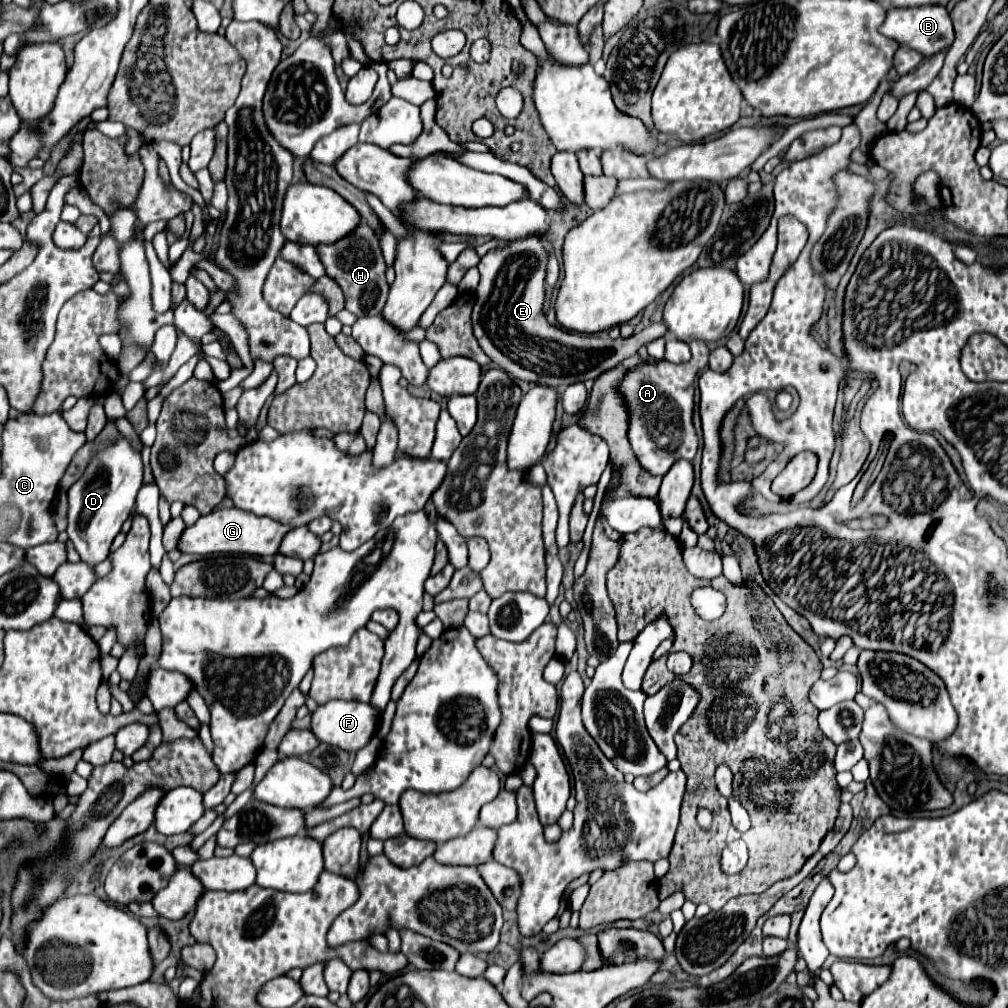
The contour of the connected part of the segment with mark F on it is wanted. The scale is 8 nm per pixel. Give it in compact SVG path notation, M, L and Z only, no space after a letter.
M331 700L327 704L317 706L317 710L311 714L311 732L317 736L319 742L325 742L329 746L347 750L347 752L357 752L369 740L375 736L379 726L379 716L369 704L363 702L347 702L347 700Z

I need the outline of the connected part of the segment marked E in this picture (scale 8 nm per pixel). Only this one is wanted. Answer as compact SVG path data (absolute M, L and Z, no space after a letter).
M539 234L525 236L519 242L509 242L501 250L487 252L479 262L481 282L477 286L477 300L473 306L473 332L483 352L507 374L519 380L565 388L575 382L593 380L611 366L621 364L625 358L637 354L643 344L653 342L667 334L663 322L651 324L631 338L611 340L599 334L571 334L547 322L543 314L545 302L545 274L549 248Z

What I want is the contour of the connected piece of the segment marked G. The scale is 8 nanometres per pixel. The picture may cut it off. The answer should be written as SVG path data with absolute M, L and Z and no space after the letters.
M219 508L207 516L201 516L193 526L187 526L179 536L177 550L189 554L213 554L213 552L237 552L237 554L253 554L253 556L273 556L287 534L289 526L275 522L271 518L259 518L251 512L235 510L235 508Z

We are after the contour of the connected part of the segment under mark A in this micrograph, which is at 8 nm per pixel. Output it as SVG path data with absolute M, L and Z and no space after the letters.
M701 340L690 342L693 358L687 364L671 364L659 360L657 364L637 364L631 368L631 378L623 382L627 406L631 410L629 440L641 466L655 476L665 476L677 460L693 460L697 452L697 432L693 426L693 394L697 372L707 366L709 346Z

